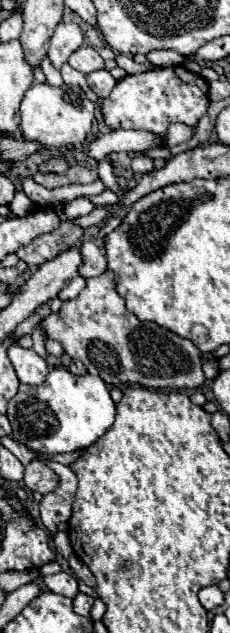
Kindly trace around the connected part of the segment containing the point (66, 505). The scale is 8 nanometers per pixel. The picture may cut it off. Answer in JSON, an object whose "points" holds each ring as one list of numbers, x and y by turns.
{"points":[[44,459,44,463,60,477,58,489,44,495,44,499,40,501,40,519,46,525,46,529,50,529,54,533,58,523,70,521,72,501,74,501,74,495,76,495,78,479,76,479,76,475,72,473,72,469,68,465,48,461,48,459]]}

